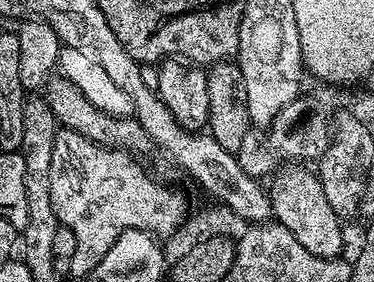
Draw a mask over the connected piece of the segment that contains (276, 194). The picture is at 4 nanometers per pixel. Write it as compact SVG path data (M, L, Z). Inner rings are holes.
M285 165L272 176L273 184L267 187L272 218L285 226L295 241L307 249L307 253L315 253L315 257L324 259L336 259L342 254L341 246L345 243L345 235L341 232L342 220L338 219L335 209L331 209L327 202L320 178L305 167L308 166Z

